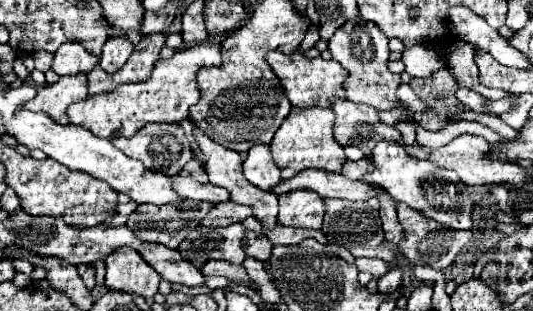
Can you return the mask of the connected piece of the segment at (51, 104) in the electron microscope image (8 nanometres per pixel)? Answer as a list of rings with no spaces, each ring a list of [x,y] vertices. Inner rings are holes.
[[[63,76],[55,84],[39,88],[37,96],[23,104],[25,110],[45,112],[57,124],[67,124],[65,110],[69,104],[87,98],[87,76]]]

